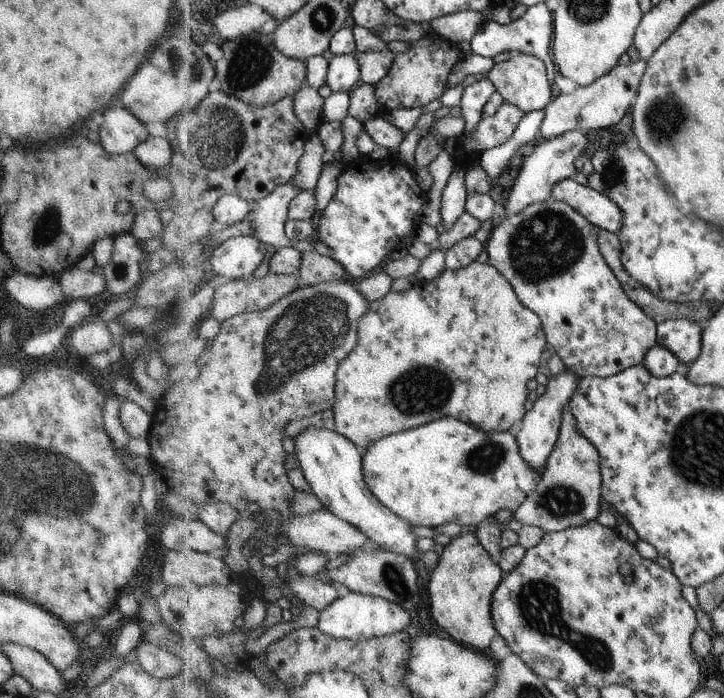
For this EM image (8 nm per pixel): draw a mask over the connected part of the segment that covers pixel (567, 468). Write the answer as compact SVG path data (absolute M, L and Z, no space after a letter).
M566 409L561 420L560 438L546 463L543 478L536 492L515 510L514 518L524 526L533 525L545 533L565 531L596 520L600 510L600 486L603 486L600 469L598 449L577 429L577 420Z

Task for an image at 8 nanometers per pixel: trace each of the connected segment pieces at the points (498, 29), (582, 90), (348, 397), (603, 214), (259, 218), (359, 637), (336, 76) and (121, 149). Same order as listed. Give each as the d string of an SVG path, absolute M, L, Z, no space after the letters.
M538 3L528 7L524 16L508 25L501 25L495 21L484 24L471 38L470 44L472 54L492 58L500 52L520 50L521 53L531 54L545 61L547 70L553 72L554 62L550 48L552 40L553 14L545 3Z
M642 59L638 62L624 61L622 64L614 66L610 72L603 74L592 84L580 87L572 94L560 93L554 97L554 100L551 100L544 108L545 117L540 127L539 140L550 140L566 131L582 130L587 132L618 124L626 116L628 108L633 105L646 65L647 62Z
M474 261L465 269L444 269L444 271L430 282L416 280L412 289L406 292L391 292L382 300L370 305L369 313L361 320L359 328L360 340L352 354L341 364L338 371L337 400L333 412L336 418L336 429L353 440L360 448L370 448L383 438L407 430L417 429L427 425L432 420L452 416L458 420L466 420L484 432L509 431L516 422L524 419L524 402L528 396L528 380L536 376L540 358L546 346L544 325L541 317L518 300L516 290L510 281L490 263Z
M579 178L557 182L551 190L551 197L555 201L569 204L593 226L615 235L621 229L623 214L620 208L604 193L591 189Z
M288 183L259 203L258 210L249 216L255 228L254 235L278 250L292 246L288 234L290 211L294 200L302 193L303 188L298 183Z
M351 592L340 597L332 606L321 613L318 628L339 639L355 641L370 640L388 635L398 634L412 626L412 614L397 602L384 597L375 597Z
M359 52L338 55L331 60L329 86L334 92L350 92L363 80Z
M110 105L103 113L100 144L106 152L121 155L133 151L154 131L126 108Z

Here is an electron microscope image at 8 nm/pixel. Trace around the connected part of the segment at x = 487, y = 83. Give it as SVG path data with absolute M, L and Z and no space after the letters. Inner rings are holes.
M488 76L464 90L461 98L461 113L465 120L464 135L466 137L472 137L475 133L476 127L482 119L483 108L496 91L494 83Z

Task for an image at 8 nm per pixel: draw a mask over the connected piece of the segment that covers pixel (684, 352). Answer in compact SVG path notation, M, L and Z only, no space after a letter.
M668 319L657 325L657 345L667 348L684 364L691 365L701 355L702 328L688 319Z

